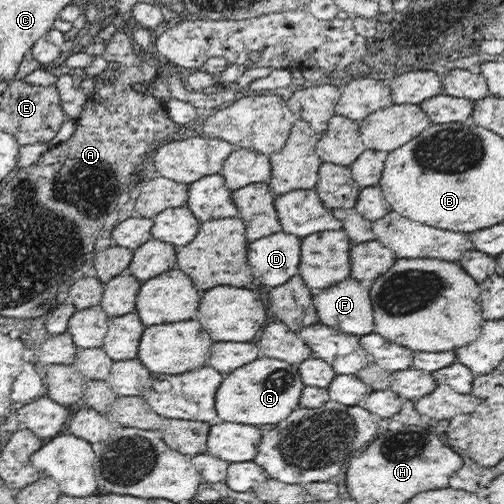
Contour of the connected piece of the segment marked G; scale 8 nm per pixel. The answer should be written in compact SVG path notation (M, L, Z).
M259 356L256 360L234 369L222 379L215 394L217 421L255 427L278 424L298 408L305 384L297 366L274 357Z

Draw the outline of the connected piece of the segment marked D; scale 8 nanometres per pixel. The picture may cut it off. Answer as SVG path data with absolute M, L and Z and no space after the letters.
M272 234L248 246L248 264L262 284L284 284L298 274L301 238L293 234Z

